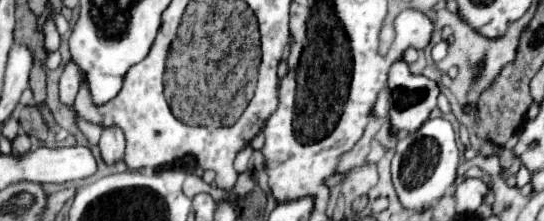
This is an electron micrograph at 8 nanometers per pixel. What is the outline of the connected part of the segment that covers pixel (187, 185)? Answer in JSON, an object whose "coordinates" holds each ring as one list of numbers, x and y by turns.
{"coordinates":[[189,173,187,179,185,179,185,183,183,183,183,193,185,193,187,197,195,197,197,193,203,193,203,191,205,191,205,193,211,193,211,195,219,195,219,193,221,193,221,201,227,199,227,193,225,193,225,191,213,189,213,187,207,185,199,175]]}

